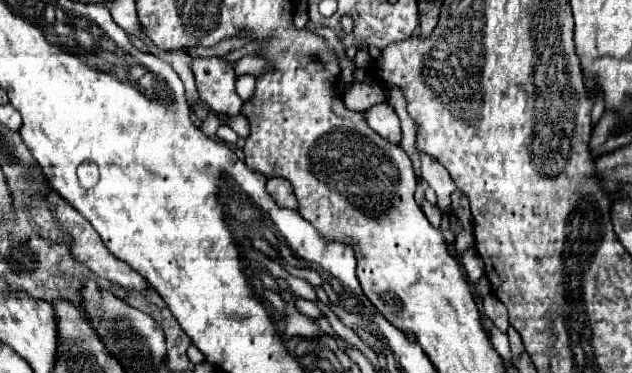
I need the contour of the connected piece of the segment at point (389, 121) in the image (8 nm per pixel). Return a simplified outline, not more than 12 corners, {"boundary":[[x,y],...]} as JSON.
{"boundary":[[390,104],[364,112],[368,126],[400,144],[400,120]]}

